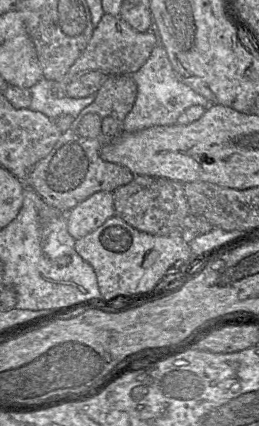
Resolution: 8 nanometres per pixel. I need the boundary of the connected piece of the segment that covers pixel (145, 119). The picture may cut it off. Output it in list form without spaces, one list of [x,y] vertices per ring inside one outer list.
[[[157,45],[146,63],[134,74],[137,84],[137,97],[132,110],[124,120],[124,132],[134,133],[153,126],[176,124],[178,117],[189,107],[200,105],[207,108],[210,102],[177,77],[169,61],[167,51],[162,45]]]

